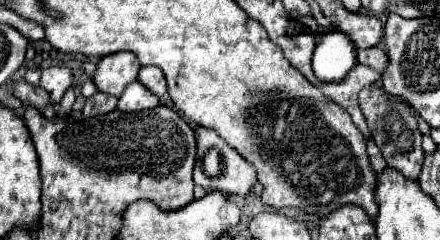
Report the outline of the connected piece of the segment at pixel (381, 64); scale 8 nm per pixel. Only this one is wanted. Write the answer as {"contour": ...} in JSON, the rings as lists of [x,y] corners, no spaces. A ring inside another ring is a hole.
{"contour":[[[380,46],[364,48],[364,50],[358,50],[358,62],[368,66],[368,68],[378,70],[380,74],[384,74],[388,68],[388,54]]]}

